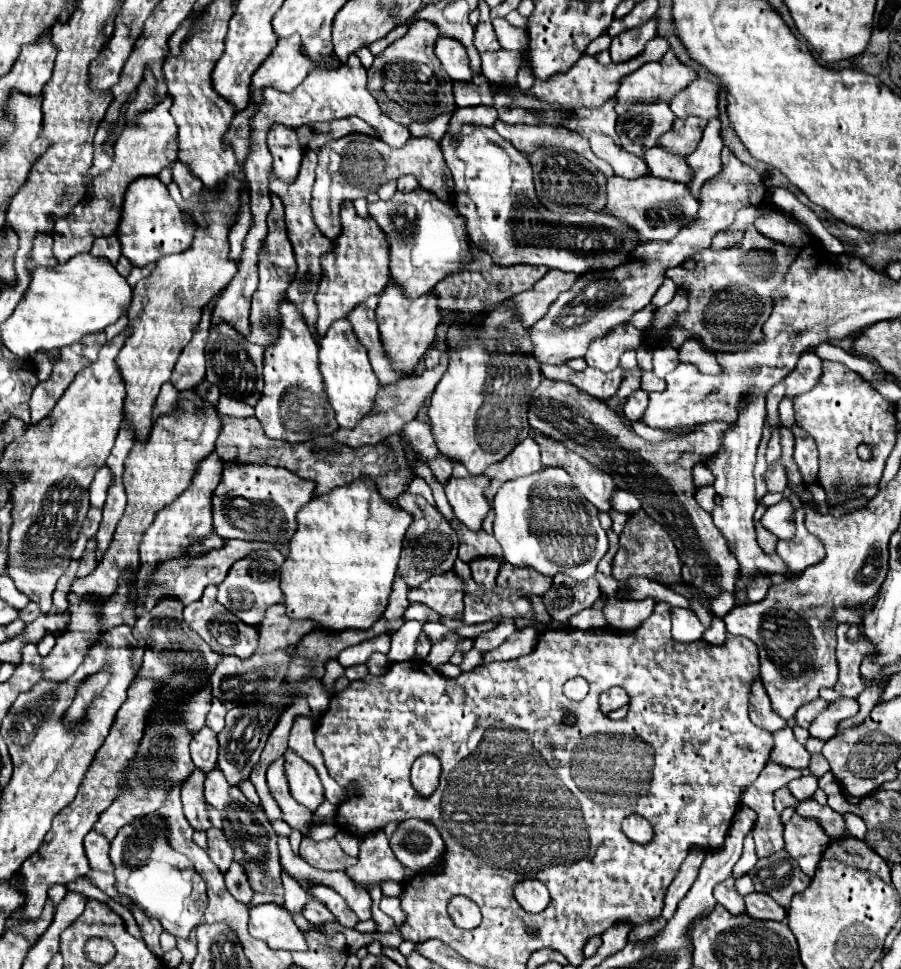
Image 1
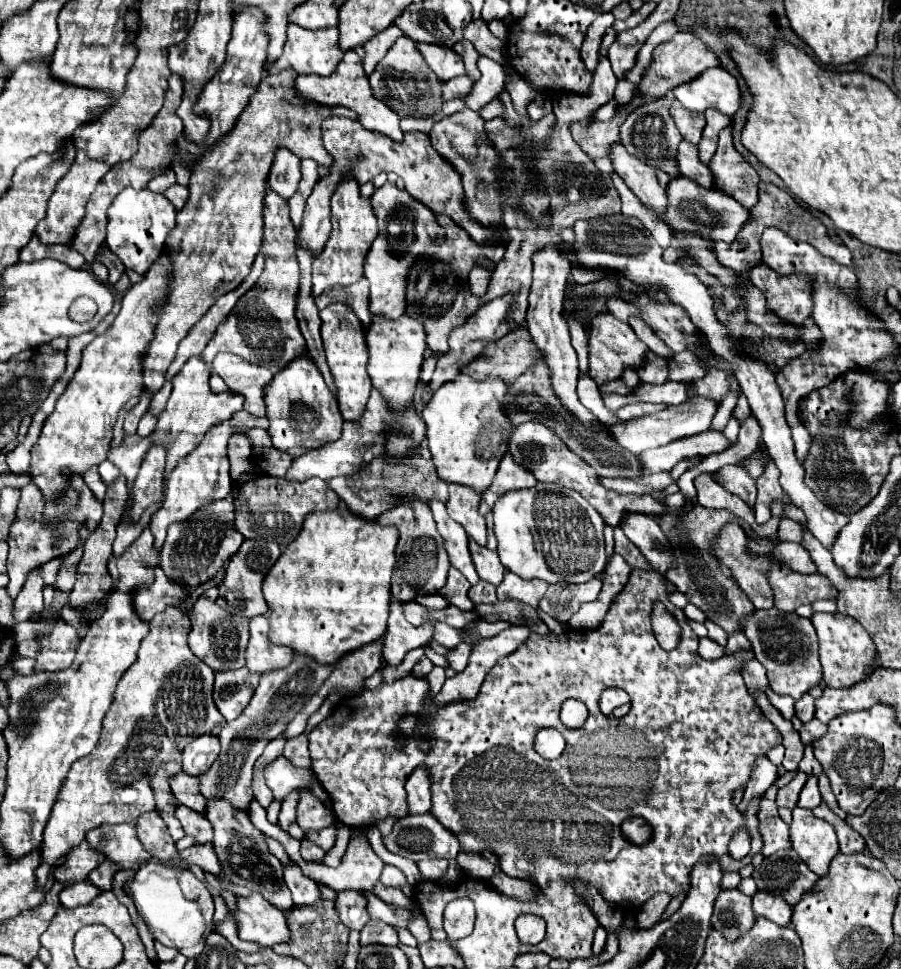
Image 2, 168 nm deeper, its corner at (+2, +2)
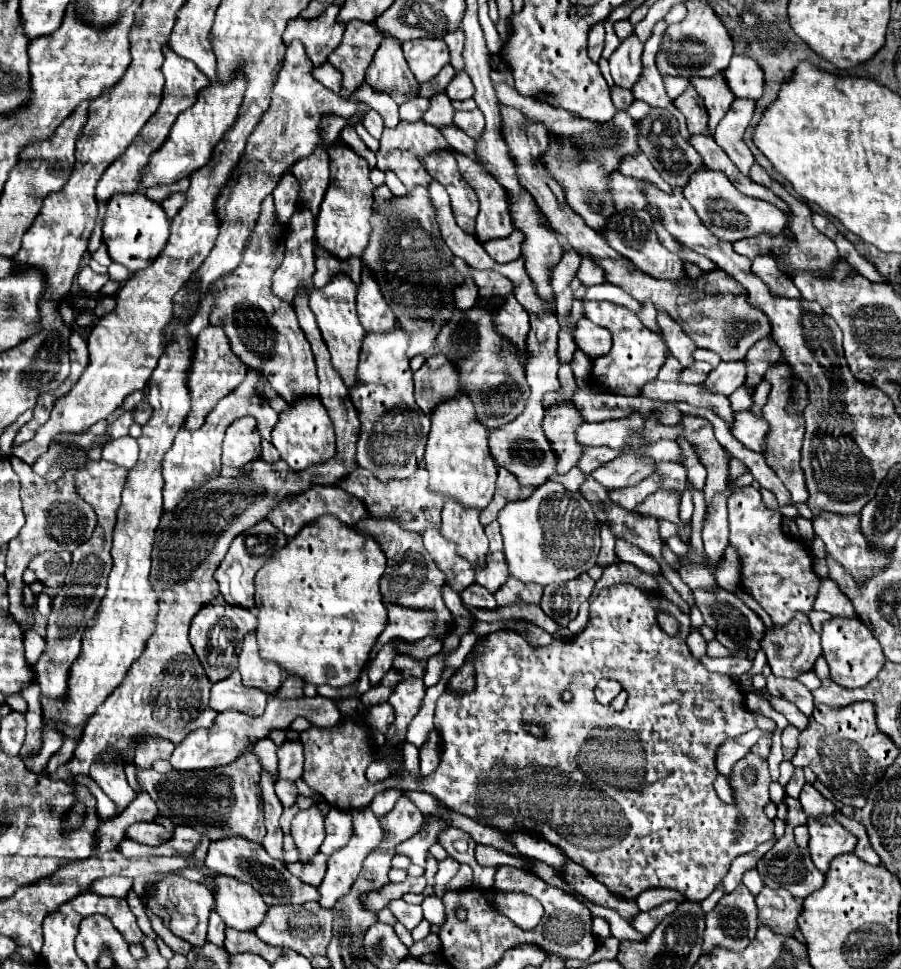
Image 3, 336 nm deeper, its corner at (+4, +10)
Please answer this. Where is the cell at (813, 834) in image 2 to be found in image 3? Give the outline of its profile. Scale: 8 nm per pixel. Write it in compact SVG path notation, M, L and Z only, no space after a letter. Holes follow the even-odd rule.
M808 818L806 828L810 834L810 858L820 872L828 872L828 864L834 856L854 850L856 838L846 832L834 818Z

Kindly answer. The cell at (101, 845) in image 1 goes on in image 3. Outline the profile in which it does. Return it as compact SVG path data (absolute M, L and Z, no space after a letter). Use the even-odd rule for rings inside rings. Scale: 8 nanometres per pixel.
M136 822L126 830L126 838L146 844L146 846L160 846L172 836L170 830L154 824L154 822Z

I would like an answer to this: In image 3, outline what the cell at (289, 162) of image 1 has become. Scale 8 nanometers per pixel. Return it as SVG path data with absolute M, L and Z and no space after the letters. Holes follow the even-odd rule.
M284 174L284 178L280 178L276 190L272 192L274 202L276 202L276 220L280 224L288 224L290 216L296 212L298 206L298 188L300 182L296 182L292 178L292 174Z

